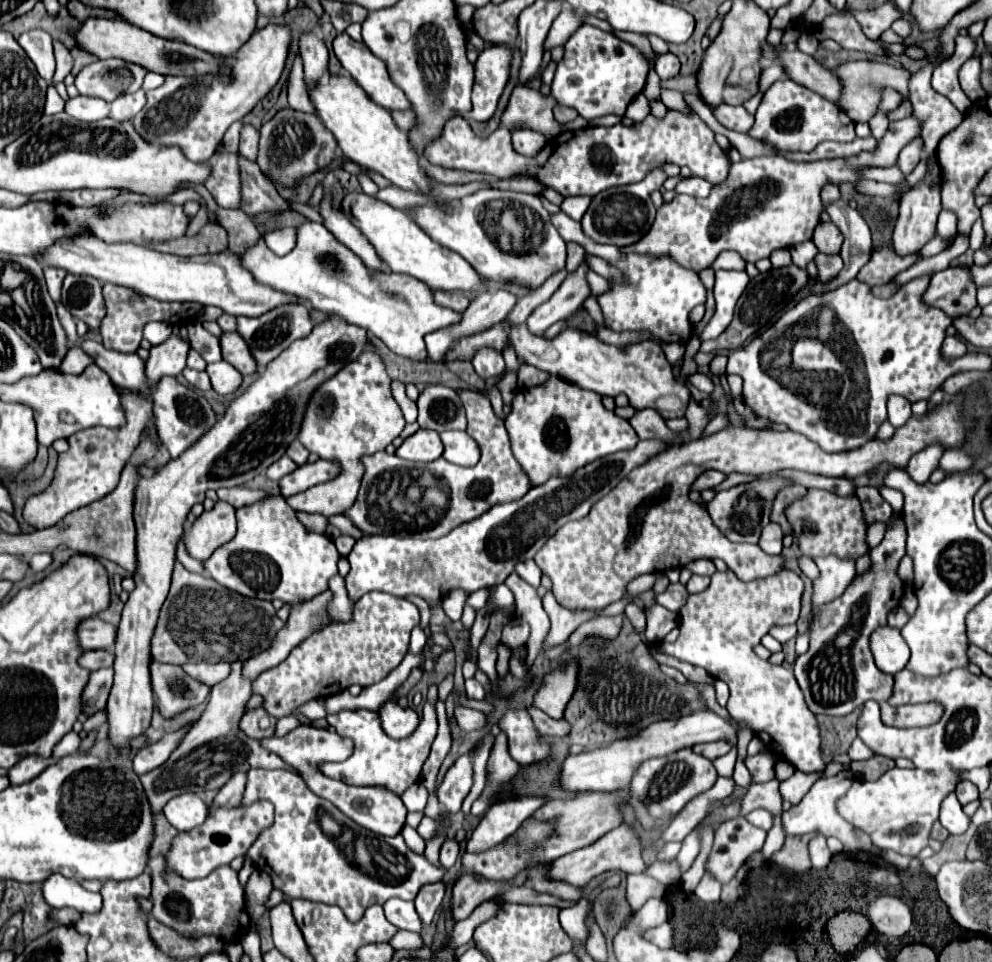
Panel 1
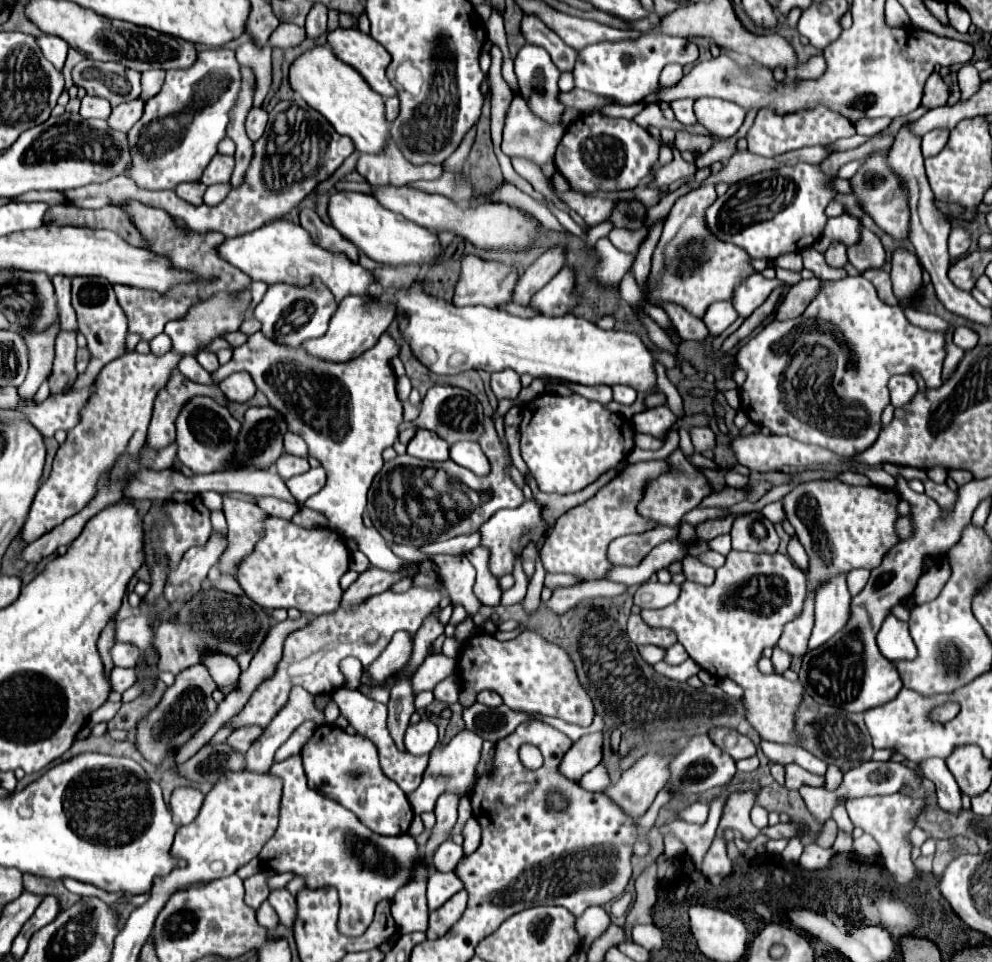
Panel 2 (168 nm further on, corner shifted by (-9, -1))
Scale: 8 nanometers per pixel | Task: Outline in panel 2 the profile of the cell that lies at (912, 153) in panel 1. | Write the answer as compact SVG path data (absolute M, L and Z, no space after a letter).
M931 131L929 135L923 135L923 155L937 155L949 139L949 131Z

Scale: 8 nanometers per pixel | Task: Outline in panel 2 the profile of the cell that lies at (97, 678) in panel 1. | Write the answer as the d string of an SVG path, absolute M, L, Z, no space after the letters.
M115 667L115 669L111 671L111 685L113 685L113 691L127 691L135 681L137 681L137 675L133 675L133 669Z

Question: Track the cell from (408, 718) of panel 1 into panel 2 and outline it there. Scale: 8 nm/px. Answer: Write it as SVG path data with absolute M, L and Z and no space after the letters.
M429 719L409 725L405 733L405 747L409 753L429 755L435 745L437 745L437 727Z

